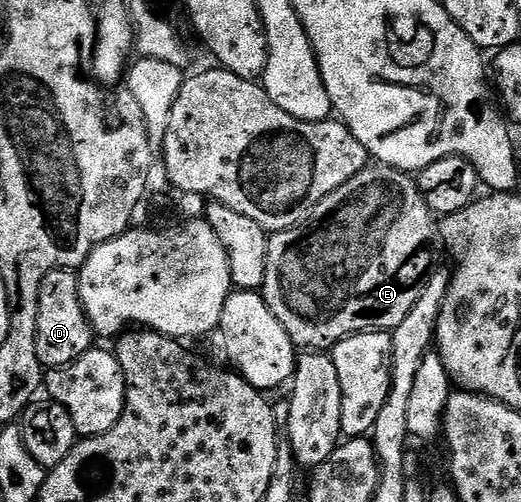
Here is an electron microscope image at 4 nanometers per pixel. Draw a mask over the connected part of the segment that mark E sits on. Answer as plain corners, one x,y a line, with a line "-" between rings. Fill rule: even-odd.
381,164
367,165
366,169
360,171
356,176
352,176
352,180
348,180
348,184
344,184
340,188
336,188
336,192
324,196
324,200
320,200
320,204
316,204
316,208
302,225
271,233
269,239
266,275
260,293
262,299
268,304
268,308
272,308
272,316
276,316
276,320
280,320
280,324
284,324
284,332
288,332
295,347
306,352
329,351
340,340
353,334
362,334
365,330
393,332
404,320
404,316
408,316
408,312
412,312
416,300
420,300
420,292
424,292
424,288
428,288
428,280
432,280
432,276
439,270
441,262
438,261
441,260
442,254
444,255
439,219
430,210
417,181
405,170
397,170

